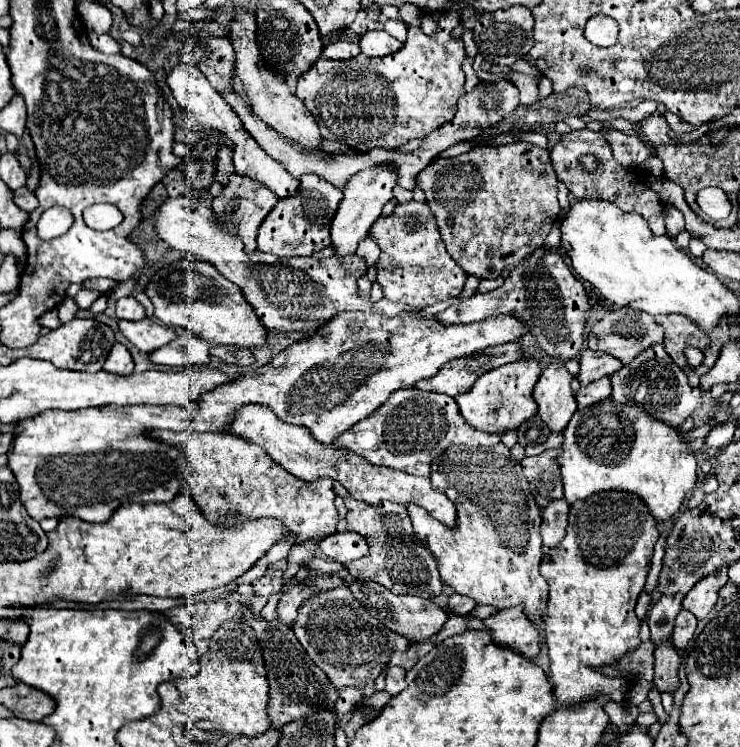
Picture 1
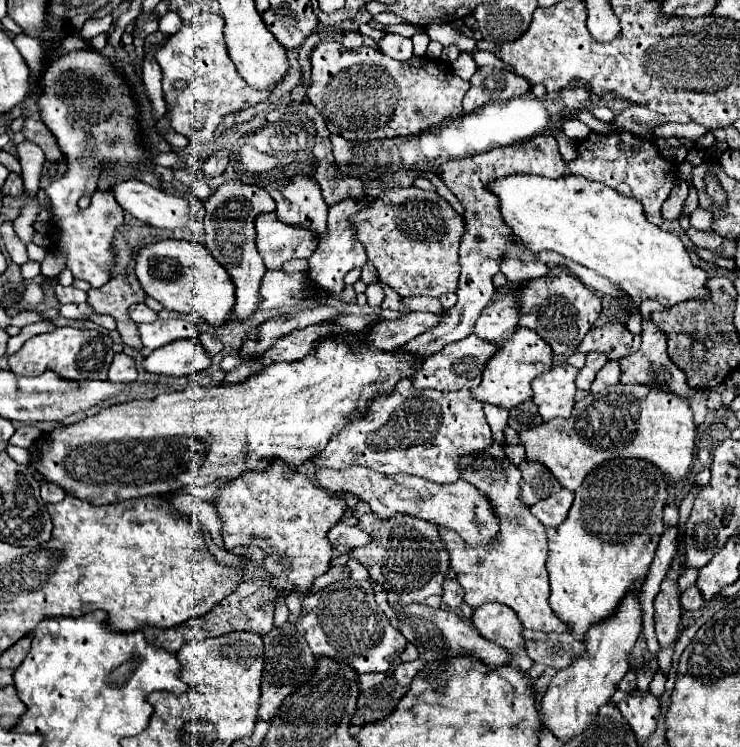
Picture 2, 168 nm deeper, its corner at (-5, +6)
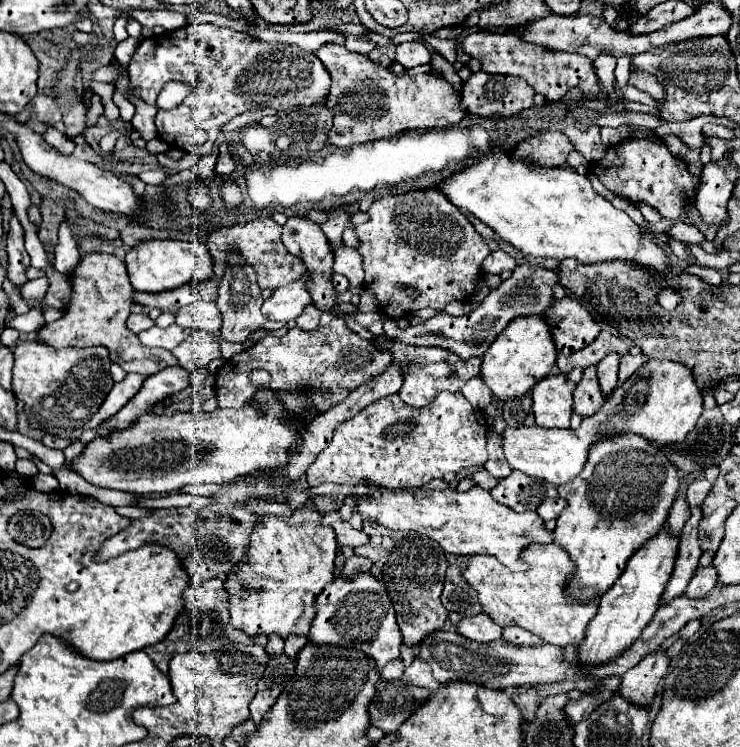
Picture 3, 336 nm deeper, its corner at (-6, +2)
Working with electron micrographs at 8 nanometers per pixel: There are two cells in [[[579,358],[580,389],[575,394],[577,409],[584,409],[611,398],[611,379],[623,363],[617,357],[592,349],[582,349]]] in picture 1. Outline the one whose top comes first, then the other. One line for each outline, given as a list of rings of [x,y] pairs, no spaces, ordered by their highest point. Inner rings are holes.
[[[582,349],[579,358],[578,378],[582,386],[589,385],[602,377],[609,377],[622,368],[623,363],[617,357],[592,349]]]
[[[602,377],[598,381],[594,381],[589,385],[580,386],[580,389],[575,394],[577,409],[584,409],[601,403],[606,399],[611,398],[611,379]]]

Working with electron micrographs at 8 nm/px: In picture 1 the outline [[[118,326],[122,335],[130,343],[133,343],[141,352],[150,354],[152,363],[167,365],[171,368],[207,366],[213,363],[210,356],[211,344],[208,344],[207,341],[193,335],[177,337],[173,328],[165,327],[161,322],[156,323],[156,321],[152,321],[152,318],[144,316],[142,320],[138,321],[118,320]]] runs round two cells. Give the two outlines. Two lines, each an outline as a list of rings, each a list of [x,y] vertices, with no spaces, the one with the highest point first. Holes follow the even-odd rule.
[[[146,316],[142,320],[118,320],[120,331],[130,343],[133,343],[141,352],[153,353],[164,345],[169,345],[177,335],[173,328],[165,327],[161,322],[156,323]]]
[[[175,337],[169,345],[164,345],[150,354],[150,361],[173,368],[188,368],[212,364],[211,344],[199,337]]]

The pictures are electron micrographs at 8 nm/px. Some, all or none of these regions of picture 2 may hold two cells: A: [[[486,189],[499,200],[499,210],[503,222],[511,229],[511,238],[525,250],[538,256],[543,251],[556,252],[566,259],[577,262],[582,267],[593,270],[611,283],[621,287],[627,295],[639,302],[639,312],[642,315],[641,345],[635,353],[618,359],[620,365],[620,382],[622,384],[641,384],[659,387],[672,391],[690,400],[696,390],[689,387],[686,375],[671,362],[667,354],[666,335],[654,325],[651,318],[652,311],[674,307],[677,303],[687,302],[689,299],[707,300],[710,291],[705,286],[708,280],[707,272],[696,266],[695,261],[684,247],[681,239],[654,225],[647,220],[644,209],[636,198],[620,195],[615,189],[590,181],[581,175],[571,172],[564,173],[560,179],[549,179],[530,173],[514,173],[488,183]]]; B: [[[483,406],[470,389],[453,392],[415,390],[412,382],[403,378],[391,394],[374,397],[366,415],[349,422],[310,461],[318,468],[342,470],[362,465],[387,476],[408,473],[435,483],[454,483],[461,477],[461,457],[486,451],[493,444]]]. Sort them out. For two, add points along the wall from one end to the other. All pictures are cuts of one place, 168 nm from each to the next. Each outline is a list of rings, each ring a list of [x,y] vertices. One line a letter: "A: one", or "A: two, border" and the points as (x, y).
A: two, border (639, 303), (645, 298), (653, 298), (664, 307)
B: one

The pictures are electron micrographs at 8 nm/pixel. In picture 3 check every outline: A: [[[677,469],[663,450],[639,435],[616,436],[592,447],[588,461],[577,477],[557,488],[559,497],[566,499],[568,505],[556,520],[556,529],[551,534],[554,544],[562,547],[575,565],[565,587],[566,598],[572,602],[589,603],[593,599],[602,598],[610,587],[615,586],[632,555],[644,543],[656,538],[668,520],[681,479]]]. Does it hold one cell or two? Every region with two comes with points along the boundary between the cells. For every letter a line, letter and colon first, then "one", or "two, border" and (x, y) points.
A: one

